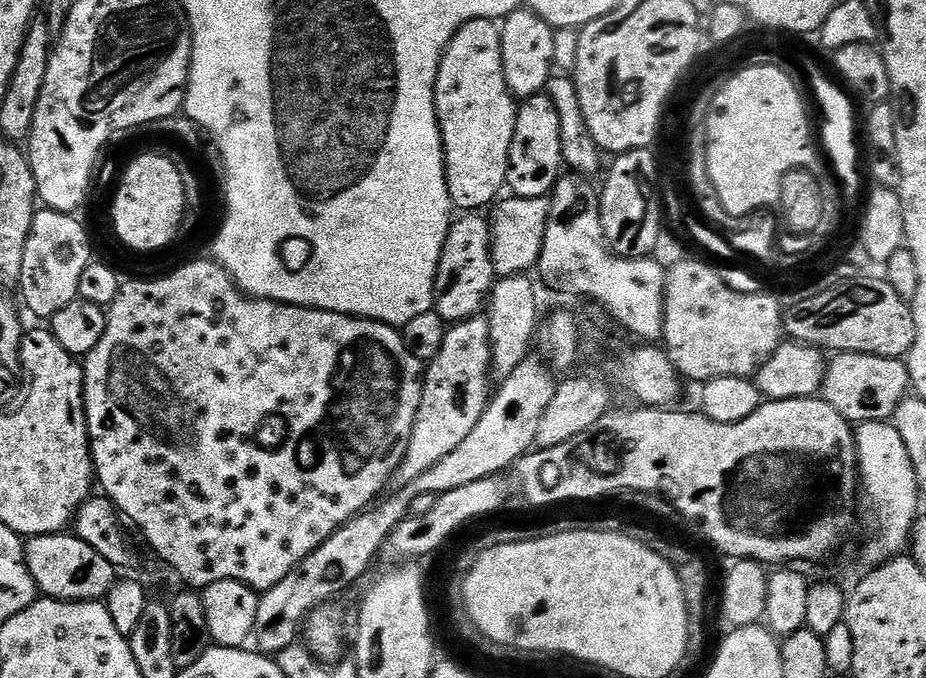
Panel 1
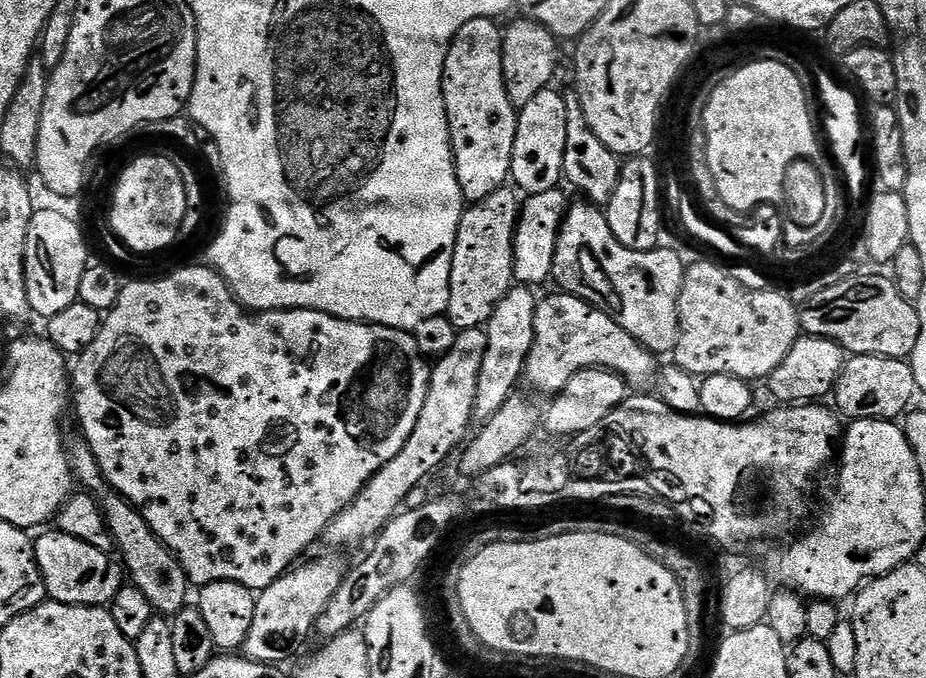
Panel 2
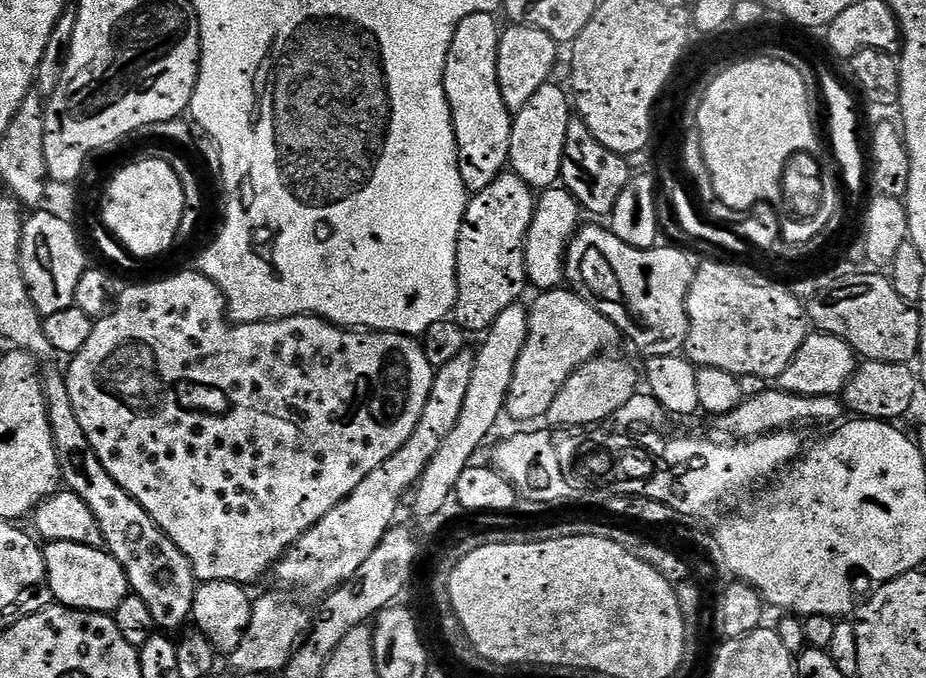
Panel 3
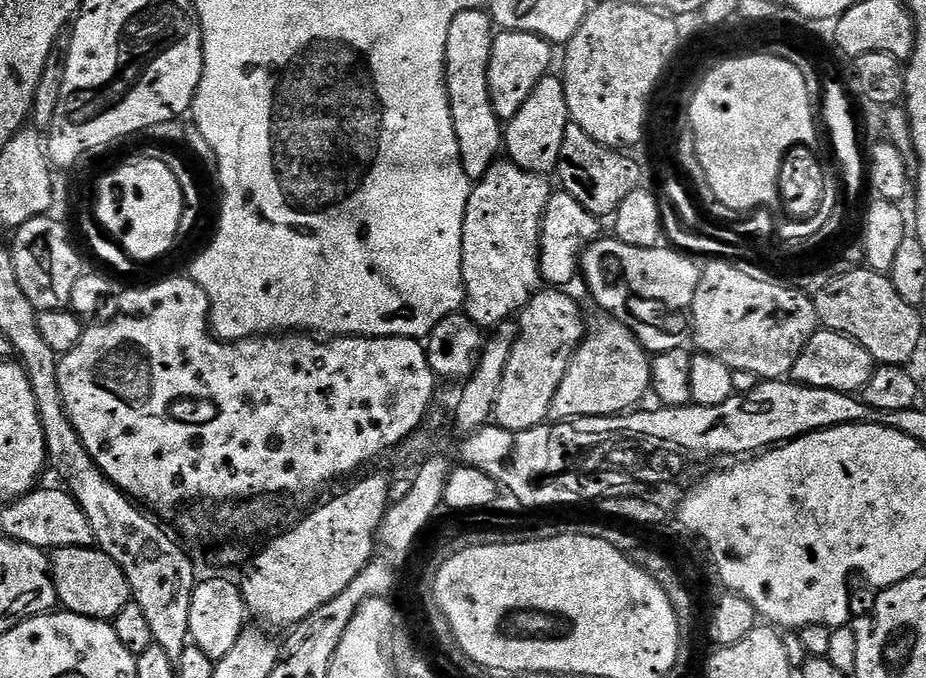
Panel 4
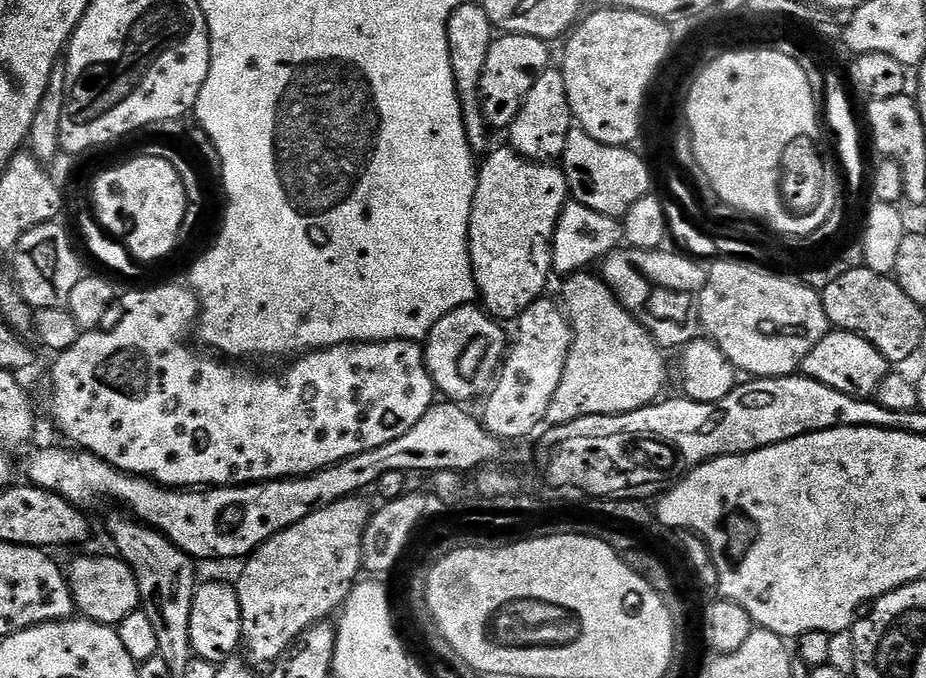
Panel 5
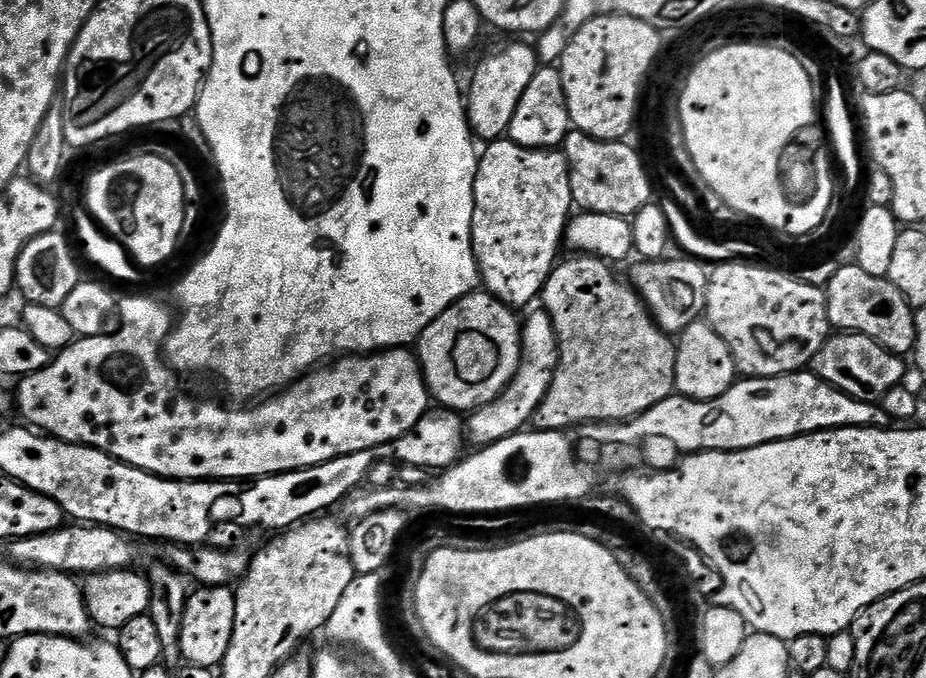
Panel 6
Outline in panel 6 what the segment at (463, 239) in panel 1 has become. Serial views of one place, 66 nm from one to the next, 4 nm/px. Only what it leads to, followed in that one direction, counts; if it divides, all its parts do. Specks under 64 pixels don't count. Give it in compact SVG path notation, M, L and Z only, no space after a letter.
M501 138L491 141L479 153L480 165L474 182L474 218L472 219L472 253L480 271L483 287L499 296L513 310L527 309L532 299L539 297L550 278L565 243L564 231L574 212L570 170L563 151L527 148Z

